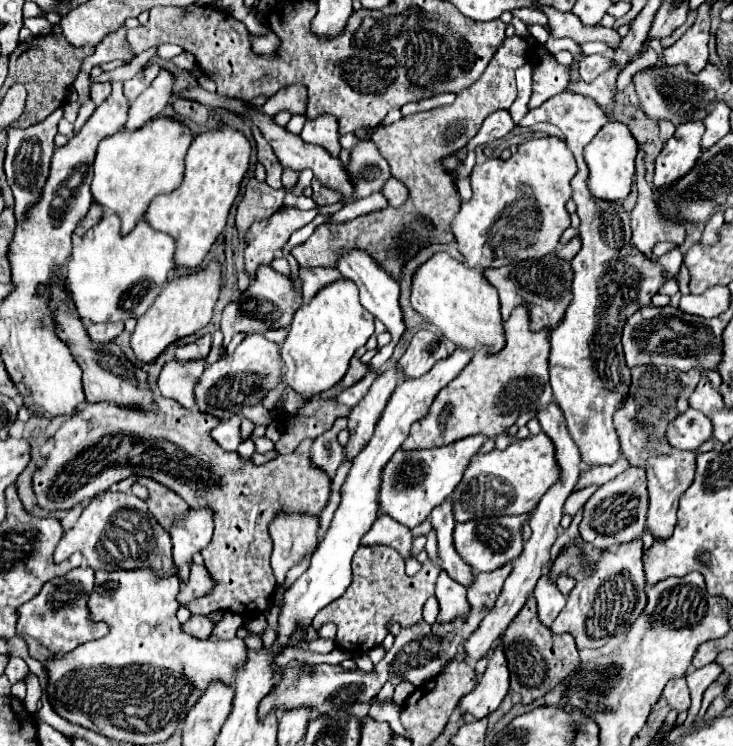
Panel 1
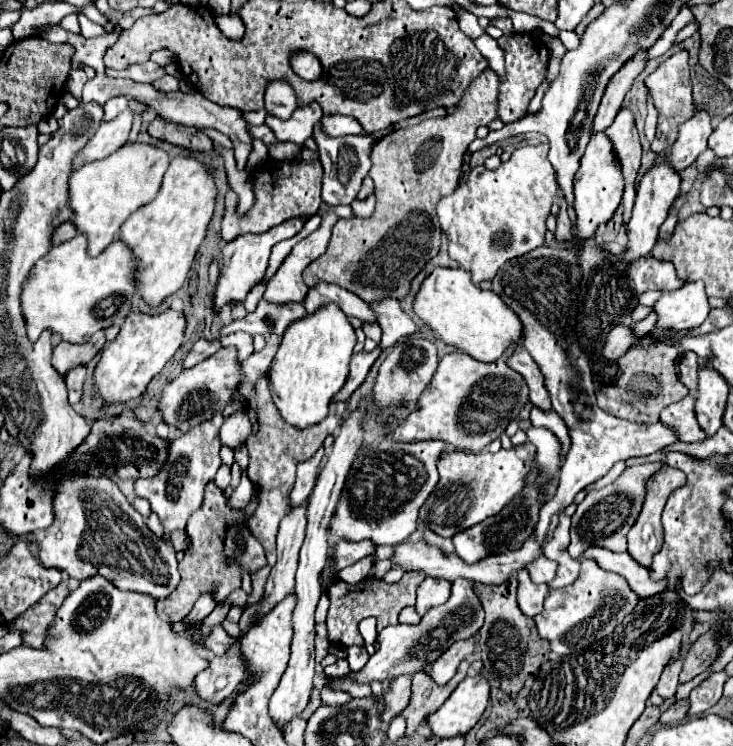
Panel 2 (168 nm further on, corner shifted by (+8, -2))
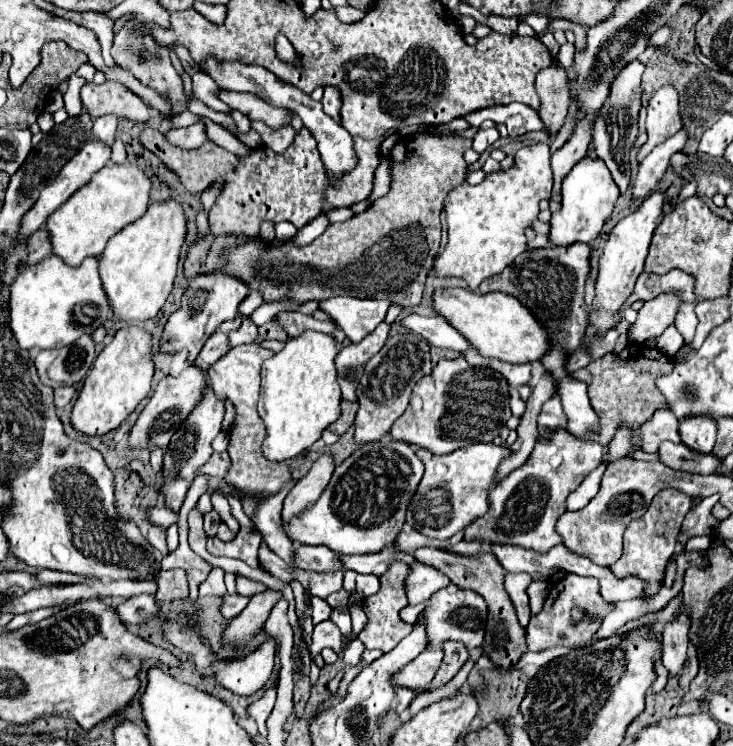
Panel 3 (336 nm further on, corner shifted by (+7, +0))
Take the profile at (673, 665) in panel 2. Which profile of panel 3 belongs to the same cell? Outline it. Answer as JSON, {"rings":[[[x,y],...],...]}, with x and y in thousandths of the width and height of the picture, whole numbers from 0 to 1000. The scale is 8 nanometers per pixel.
{"rings":[[[940,831],[935,836],[926,834],[915,834],[907,839],[905,845],[905,879],[902,879],[902,890],[913,898],[915,906],[924,906],[935,890],[937,882],[937,855],[940,847]]]}

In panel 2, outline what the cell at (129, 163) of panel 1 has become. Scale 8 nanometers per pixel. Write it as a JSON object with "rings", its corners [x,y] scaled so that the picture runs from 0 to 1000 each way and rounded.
{"rings":[[[172,193],[153,209],[123,217],[104,228],[93,244],[93,276],[101,284],[98,300],[120,319],[120,340],[134,343],[161,314],[169,295],[202,273],[218,255],[221,236],[232,223],[226,204],[202,193]]]}

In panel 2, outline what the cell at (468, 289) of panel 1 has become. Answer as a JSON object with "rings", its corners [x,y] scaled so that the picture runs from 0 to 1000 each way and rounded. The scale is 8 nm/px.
{"rings":[[[595,359],[578,375],[565,402],[565,418],[595,445],[598,453],[655,485],[674,485],[698,458],[709,461],[709,426],[704,426],[679,394],[647,383],[641,367],[630,359]]]}

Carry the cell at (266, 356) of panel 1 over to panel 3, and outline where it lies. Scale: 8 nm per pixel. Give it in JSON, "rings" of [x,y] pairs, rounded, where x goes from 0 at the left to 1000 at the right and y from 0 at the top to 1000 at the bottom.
{"rings":[[[261,488],[258,493],[252,493],[244,504],[228,504],[222,507],[214,520],[211,528],[206,531],[203,542],[198,544],[198,550],[190,555],[184,571],[179,574],[179,587],[176,595],[190,601],[190,598],[220,598],[225,601],[233,590],[233,584],[244,576],[244,571],[252,566],[252,560],[263,552],[263,547],[274,539],[277,534],[277,523],[285,515],[285,499],[269,488]]]}

